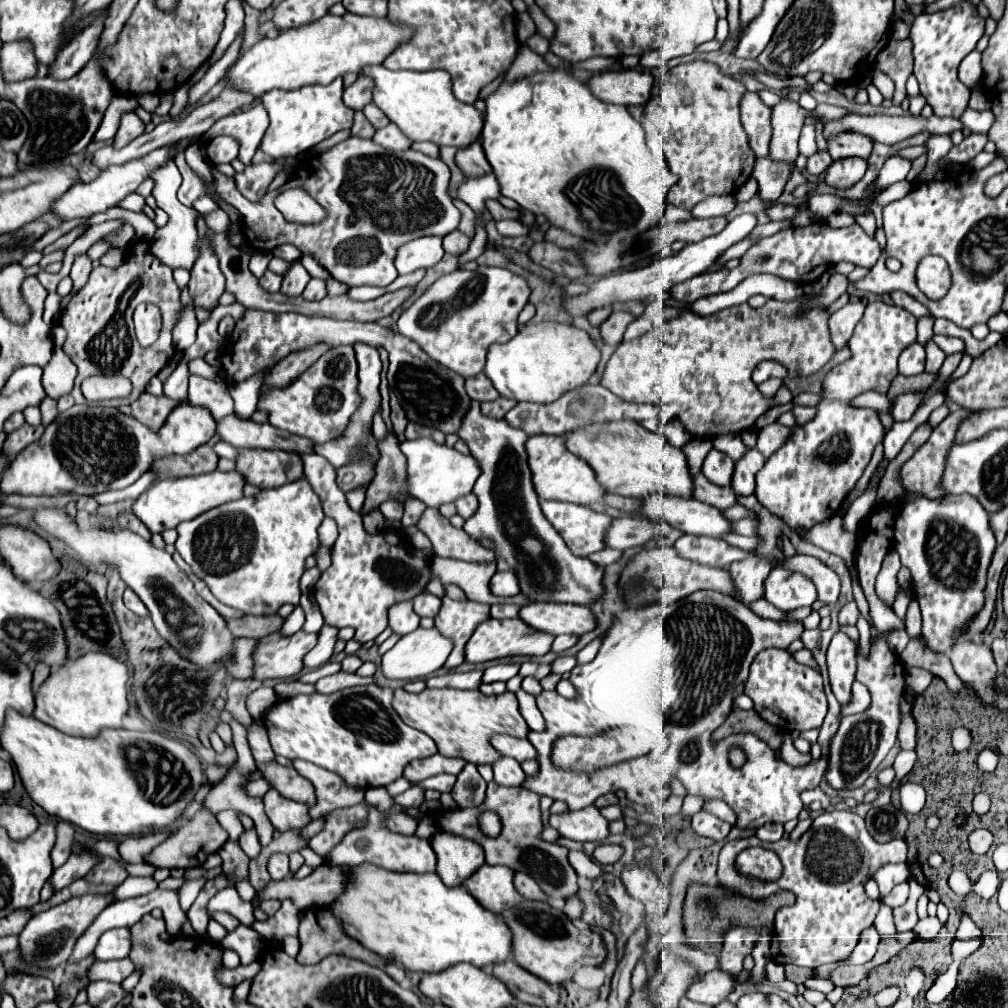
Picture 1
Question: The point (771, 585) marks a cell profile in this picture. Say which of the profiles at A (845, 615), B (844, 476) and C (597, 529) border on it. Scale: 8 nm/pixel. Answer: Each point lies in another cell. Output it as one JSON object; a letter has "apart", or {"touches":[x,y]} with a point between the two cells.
{"A":"apart","B":"apart","C":"apart"}

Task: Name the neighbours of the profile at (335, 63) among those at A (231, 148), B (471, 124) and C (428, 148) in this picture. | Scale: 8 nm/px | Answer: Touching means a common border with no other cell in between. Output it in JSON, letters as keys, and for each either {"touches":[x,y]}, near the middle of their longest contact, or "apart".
{"A":"apart","B":{"touches":[369,65]},"C":"apart"}

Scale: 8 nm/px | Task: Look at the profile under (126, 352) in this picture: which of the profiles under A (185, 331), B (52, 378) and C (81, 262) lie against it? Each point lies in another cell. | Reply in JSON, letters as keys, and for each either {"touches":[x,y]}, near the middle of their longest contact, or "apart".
{"A":{"touches":[173,329]},"B":{"touches":[73,364]},"C":{"touches":[85,283]}}

